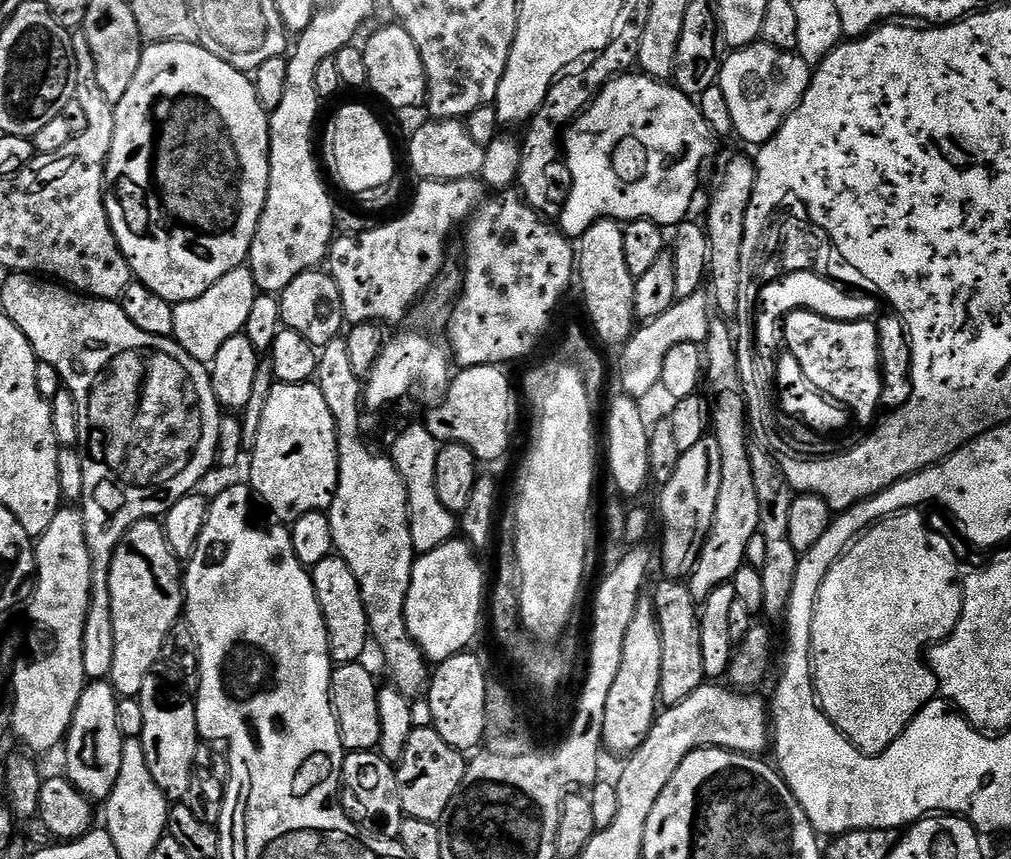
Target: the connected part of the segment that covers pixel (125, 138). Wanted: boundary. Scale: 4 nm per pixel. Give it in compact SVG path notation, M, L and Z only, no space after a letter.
M162 42L149 44L142 54L142 62L138 62L138 74L134 74L134 82L130 82L130 90L114 106L114 138L110 142L110 154L104 167L104 205L110 218L110 226L114 230L114 238L128 259L133 277L145 284L154 294L166 298L172 305L198 298L210 290L230 270L241 267L247 261L248 251L254 242L254 234L258 230L258 222L264 213L268 187L270 186L270 134L268 126L270 113L258 102L258 94L252 85L252 76L240 69L222 62L210 50L206 50L199 42Z

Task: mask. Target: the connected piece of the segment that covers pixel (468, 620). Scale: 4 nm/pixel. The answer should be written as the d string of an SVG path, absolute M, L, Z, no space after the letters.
M463 538L447 540L438 550L430 550L417 555L416 563L412 566L410 590L406 594L406 626L410 638L419 644L420 653L424 659L433 665L441 664L451 656L461 655L464 648L476 636L480 628L480 615L486 612L486 584L484 588L484 572L476 561L477 553L471 544Z

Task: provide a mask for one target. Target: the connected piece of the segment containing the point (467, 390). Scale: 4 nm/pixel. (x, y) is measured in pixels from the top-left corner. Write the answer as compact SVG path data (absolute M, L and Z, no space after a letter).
M479 364L473 368L460 368L453 375L444 399L426 419L426 427L434 438L444 444L466 446L477 461L500 460L512 436L512 419L516 416L516 396L503 367Z

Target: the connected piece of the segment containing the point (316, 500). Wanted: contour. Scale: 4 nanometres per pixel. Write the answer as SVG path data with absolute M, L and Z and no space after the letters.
M315 382L274 384L250 460L250 487L280 519L277 521L291 522L302 518L302 514L332 507L340 477L340 439L334 414L330 414L330 406L326 406L326 398L322 398L322 390Z

